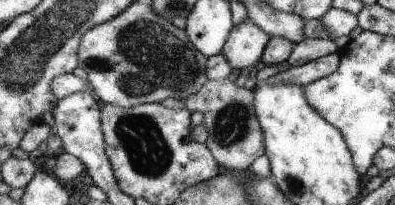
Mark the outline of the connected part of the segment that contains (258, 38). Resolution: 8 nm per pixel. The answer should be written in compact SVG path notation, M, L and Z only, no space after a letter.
M248 19L241 24L236 24L222 54L229 62L231 69L250 70L262 59L270 38L271 35Z

